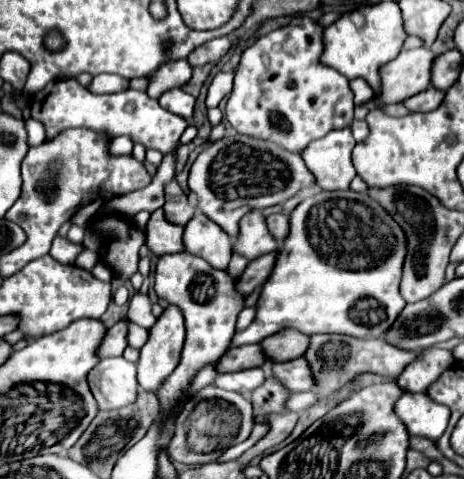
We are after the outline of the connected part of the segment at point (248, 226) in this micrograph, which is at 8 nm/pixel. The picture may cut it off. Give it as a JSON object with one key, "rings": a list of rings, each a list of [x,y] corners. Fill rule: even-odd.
{"rings":[[[249,210],[241,218],[241,236],[233,242],[233,252],[241,252],[249,260],[269,254],[279,248],[279,242],[269,236],[269,228],[261,210]]]}

